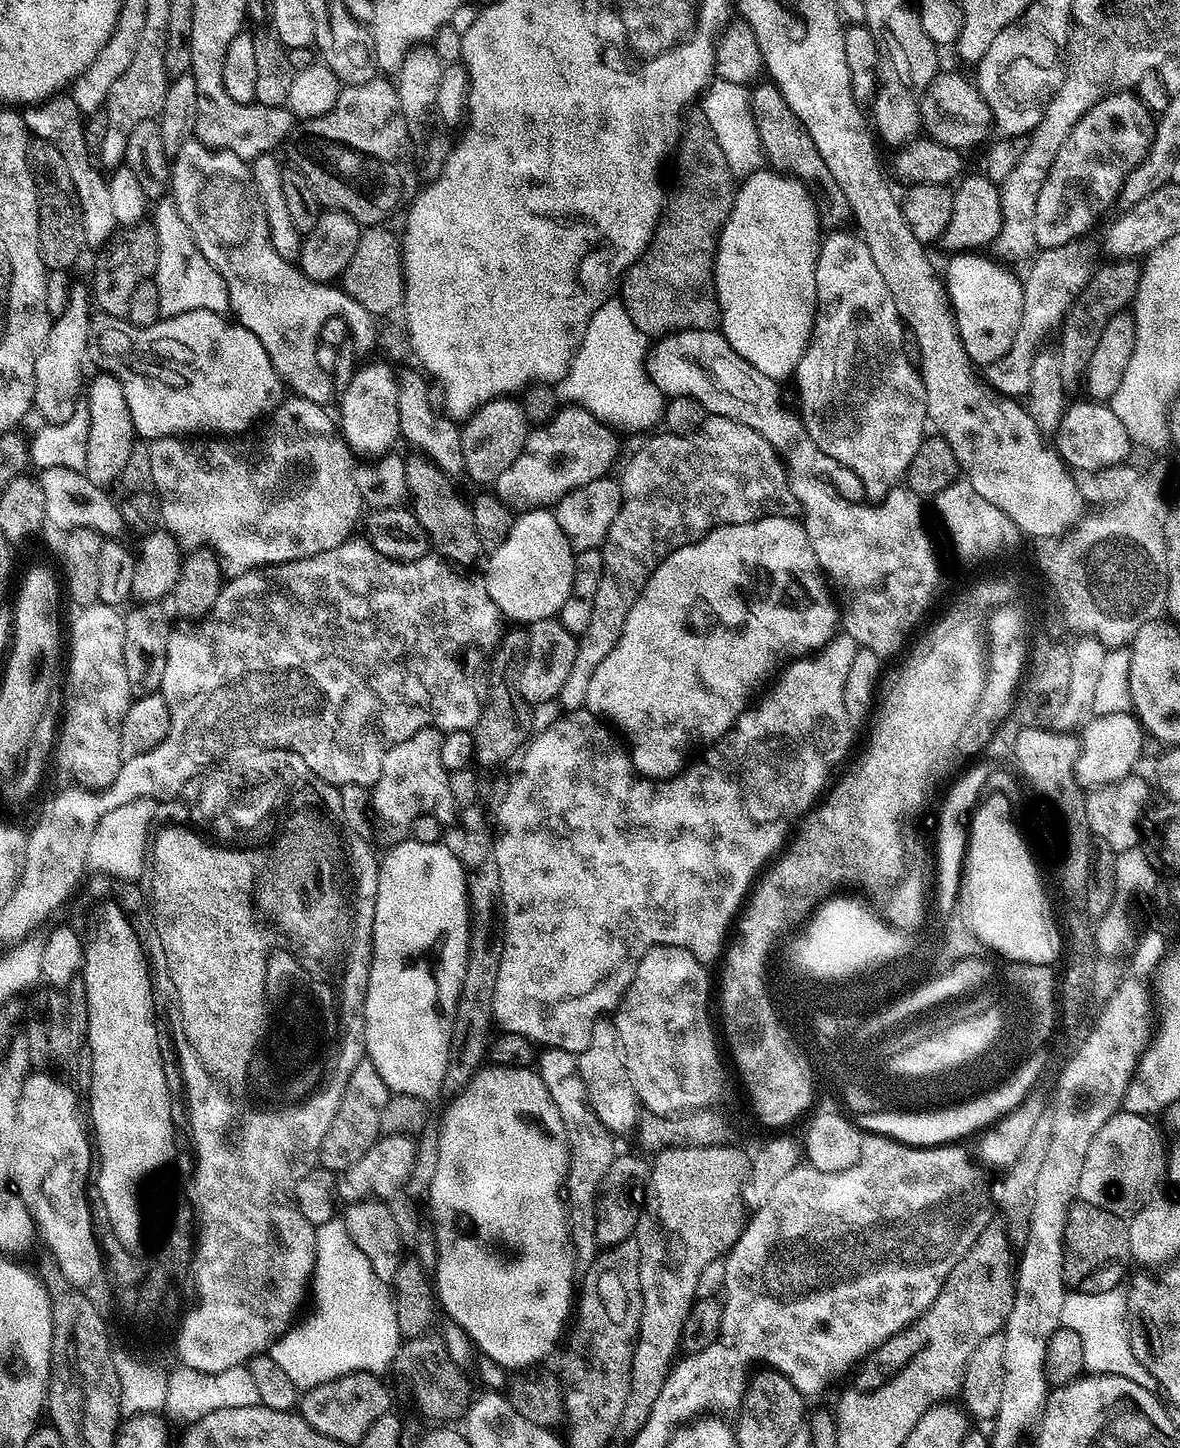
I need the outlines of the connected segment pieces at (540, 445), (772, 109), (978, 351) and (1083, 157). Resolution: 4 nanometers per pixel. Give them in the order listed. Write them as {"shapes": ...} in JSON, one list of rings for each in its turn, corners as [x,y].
{"shapes":[[[[560,406],[552,419],[533,427],[524,452],[514,458],[510,470],[496,480],[494,492],[502,503],[517,513],[551,509],[558,501],[586,482],[609,475],[620,456],[617,429],[604,424],[594,414],[579,406]]],[[[771,82],[763,83],[757,83],[751,89],[749,98],[758,138],[761,139],[763,159],[775,171],[791,174],[808,185],[818,201],[821,217],[827,223],[829,220],[832,226],[839,225],[836,223],[843,216],[849,215],[846,194],[842,194],[842,190],[838,190],[838,182],[834,182],[834,174],[830,174],[826,162],[822,162],[822,154],[818,154],[818,146],[814,146],[814,138],[810,138],[806,126],[802,126],[802,122],[798,122],[798,114],[794,114],[794,110],[790,110],[790,106],[786,106],[786,98],[782,98],[778,86]]],[[[969,250],[951,257],[948,264],[948,276],[946,275],[946,287],[948,289],[948,302],[956,317],[958,334],[962,346],[966,346],[966,354],[971,358],[973,365],[987,366],[994,363],[1014,342],[1014,334],[1018,334],[1018,326],[1022,322],[1022,298],[1024,297],[1024,286],[1021,277],[1015,276],[1008,267],[999,259],[988,254],[977,254]]],[[[1132,90],[1107,96],[1082,117],[1078,126],[1074,126],[1066,146],[1058,150],[1058,158],[1054,158],[1046,182],[1042,182],[1034,218],[1037,249],[1062,246],[1091,233],[1088,231],[1096,219],[1111,204],[1117,203],[1130,170],[1138,167],[1148,153],[1153,131],[1153,113]]]]}

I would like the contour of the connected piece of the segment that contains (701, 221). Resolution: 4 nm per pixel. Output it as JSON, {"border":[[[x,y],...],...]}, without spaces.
{"border":[[[700,106],[689,107],[683,117],[674,164],[675,160],[676,185],[667,193],[664,211],[660,214],[652,241],[649,242],[648,249],[624,271],[618,284],[618,299],[626,306],[630,322],[634,322],[634,326],[638,326],[638,330],[642,330],[649,338],[686,330],[715,332],[720,327],[720,303],[716,297],[716,245],[720,242],[720,231],[730,218],[738,180],[727,165],[709,119]]]}

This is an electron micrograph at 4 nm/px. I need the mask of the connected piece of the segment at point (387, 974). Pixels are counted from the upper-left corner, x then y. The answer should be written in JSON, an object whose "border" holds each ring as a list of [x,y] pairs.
{"border":[[[407,839],[401,844],[391,845],[388,852],[379,861],[378,890],[374,902],[374,930],[372,931],[372,961],[368,975],[368,989],[364,995],[364,1051],[366,1059],[374,1062],[378,1074],[382,1074],[382,1082],[386,1082],[389,1093],[401,1096],[413,1096],[425,1102],[432,1102],[435,1096],[442,1093],[442,1078],[446,1074],[446,1058],[450,1054],[450,1038],[454,1030],[454,1018],[458,998],[462,990],[462,978],[466,978],[466,958],[468,957],[468,886],[465,868],[448,848],[447,843],[431,844]]]}

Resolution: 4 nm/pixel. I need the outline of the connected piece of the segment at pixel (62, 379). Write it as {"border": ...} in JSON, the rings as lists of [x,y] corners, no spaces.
{"border":[[[73,283],[66,310],[55,317],[50,326],[50,334],[46,334],[46,342],[38,354],[38,362],[34,362],[34,398],[32,403],[35,411],[44,415],[49,424],[66,422],[70,414],[74,414],[76,401],[81,399],[82,385],[86,375],[80,367],[84,364],[88,352],[90,356],[90,332],[94,304],[90,299],[90,288],[87,283]]]}

